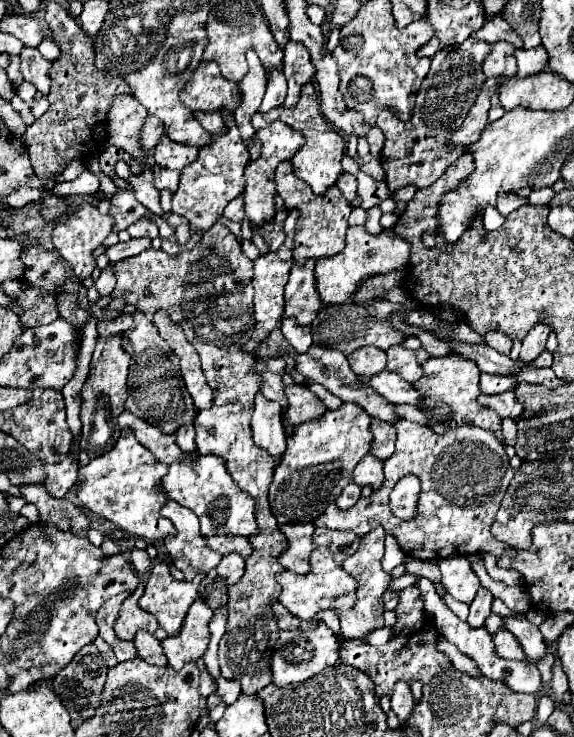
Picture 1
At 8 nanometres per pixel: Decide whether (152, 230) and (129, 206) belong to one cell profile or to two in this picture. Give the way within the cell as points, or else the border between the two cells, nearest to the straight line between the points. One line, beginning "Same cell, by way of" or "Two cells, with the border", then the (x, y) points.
Two cells, with the border (127, 230), (131, 225), (134, 225), (140, 218), (146, 217), (152, 219)

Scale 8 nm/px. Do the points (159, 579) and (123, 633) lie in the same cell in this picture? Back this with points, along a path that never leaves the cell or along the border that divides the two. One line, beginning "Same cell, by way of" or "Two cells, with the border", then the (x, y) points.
Two cells, with the border (146, 580), (146, 588), (144, 588), (144, 594), (138, 600), (138, 604), (142, 610), (150, 612), (150, 614), (156, 617), (159, 627)

